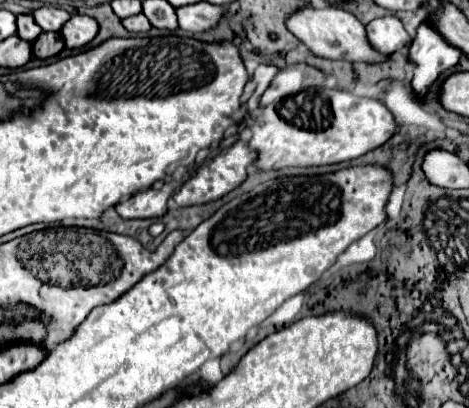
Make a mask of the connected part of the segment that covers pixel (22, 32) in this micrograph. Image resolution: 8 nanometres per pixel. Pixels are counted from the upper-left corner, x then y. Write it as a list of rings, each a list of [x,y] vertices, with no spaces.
[[[17,16],[17,36],[21,36],[27,42],[33,42],[33,40],[37,40],[37,36],[41,32],[43,30],[35,24],[35,20],[31,16]]]

